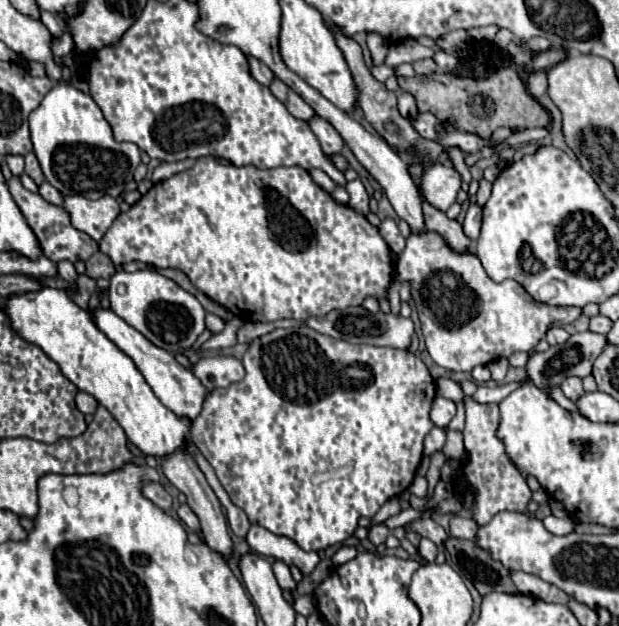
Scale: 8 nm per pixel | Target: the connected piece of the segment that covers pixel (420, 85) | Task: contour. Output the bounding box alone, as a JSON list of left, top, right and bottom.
[397,69,549,139]

